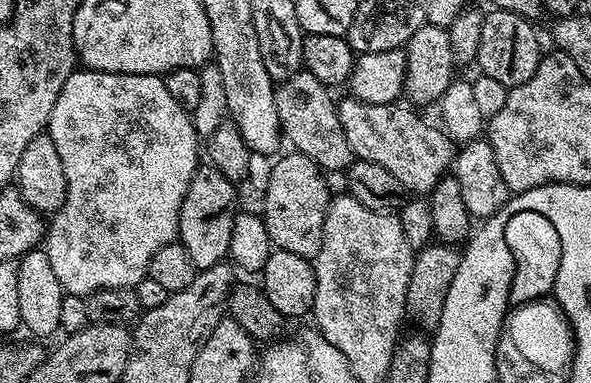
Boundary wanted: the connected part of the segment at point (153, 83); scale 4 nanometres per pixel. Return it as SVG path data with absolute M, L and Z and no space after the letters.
M74 69L67 77L67 81L63 82L63 87L55 100L48 121L47 133L51 141L55 141L55 150L59 152L59 157L63 157L63 173L67 173L67 197L61 208L48 220L43 240L43 249L51 260L55 277L59 277L59 285L67 295L82 297L103 289L136 288L137 283L148 276L151 257L155 257L155 253L159 253L163 245L174 242L178 238L177 226L183 197L187 197L187 185L191 185L191 177L199 166L199 160L197 160L199 136L193 127L192 114L186 111L183 105L179 105L175 97L171 97L162 76Z

